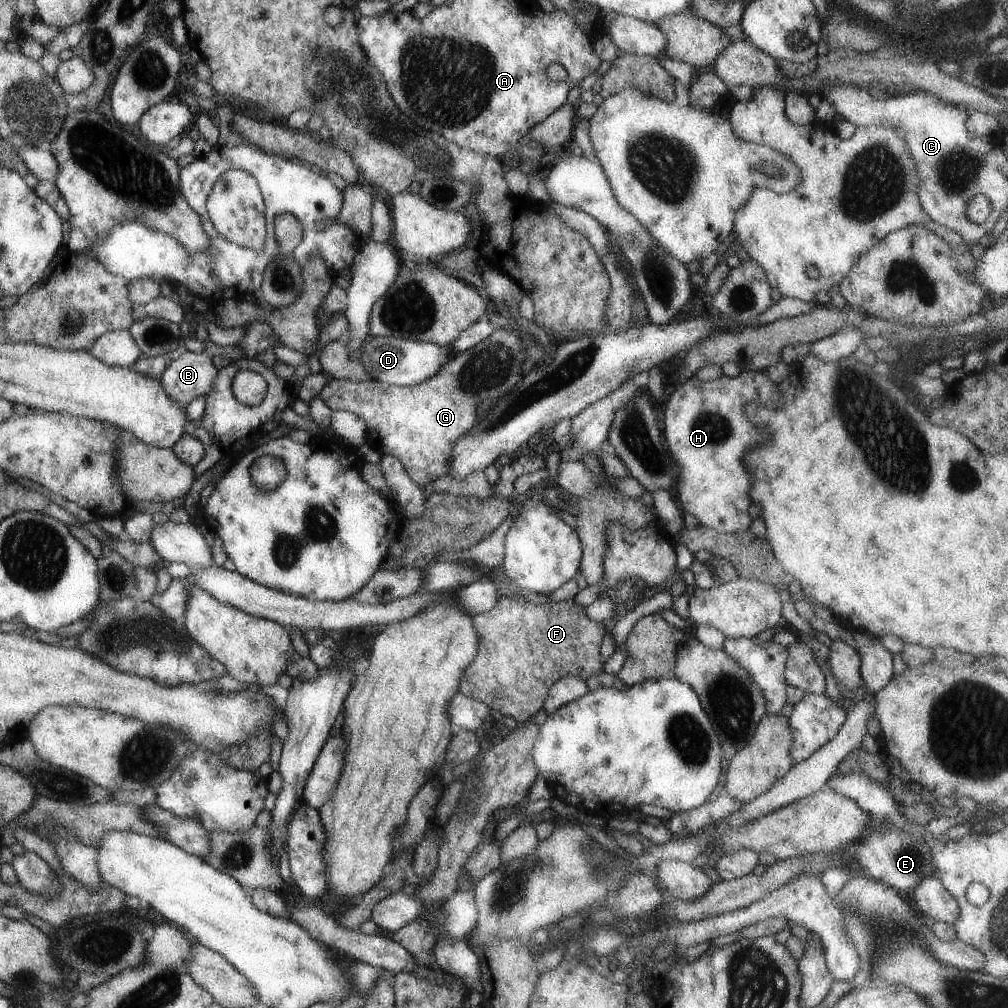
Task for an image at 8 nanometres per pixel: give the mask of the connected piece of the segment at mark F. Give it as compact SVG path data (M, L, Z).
M500 596L490 609L472 617L478 637L477 653L466 667L459 680L459 691L499 710L504 716L512 716L518 723L540 712L550 687L560 679L572 675L586 681L593 675L604 672L601 659L601 644L610 624L590 620L585 608L574 600L552 601L542 604L526 604L514 597Z

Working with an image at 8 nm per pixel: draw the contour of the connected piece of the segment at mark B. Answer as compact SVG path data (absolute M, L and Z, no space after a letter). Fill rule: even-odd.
M186 350L173 358L159 381L166 394L184 409L197 396L209 394L218 373L208 353Z

